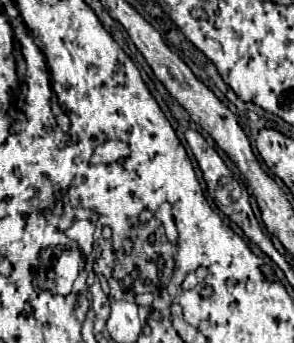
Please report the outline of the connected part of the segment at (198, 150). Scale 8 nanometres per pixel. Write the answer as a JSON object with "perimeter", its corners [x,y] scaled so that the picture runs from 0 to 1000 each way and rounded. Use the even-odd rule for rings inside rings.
{"perimeter":[[[656,376],[629,382],[629,405],[636,405],[636,417],[643,417],[643,429],[650,429],[650,440],[656,440],[656,452],[663,452],[670,475],[684,487],[684,499],[690,499],[690,522],[704,534],[704,557],[724,563],[738,528],[765,516],[765,487],[752,487],[745,446],[724,429],[704,423],[704,411],[690,405],[684,388],[670,388]]]}

